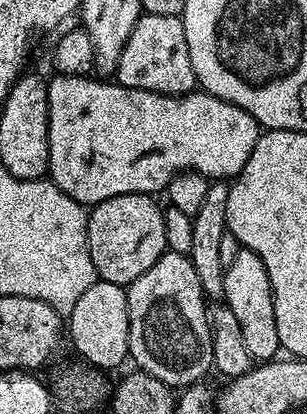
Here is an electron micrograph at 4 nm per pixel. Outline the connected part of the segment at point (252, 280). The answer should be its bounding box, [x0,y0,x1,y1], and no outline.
[223,248,282,362]

